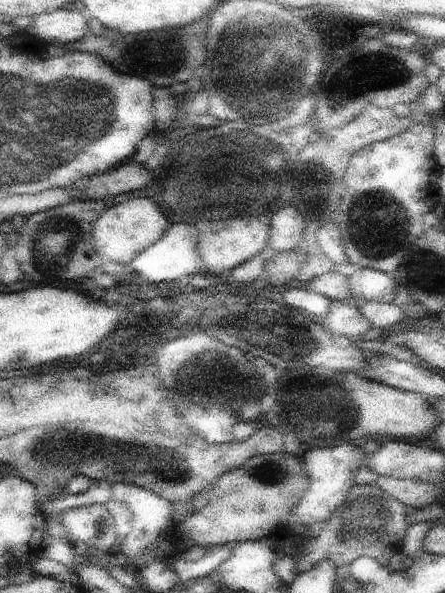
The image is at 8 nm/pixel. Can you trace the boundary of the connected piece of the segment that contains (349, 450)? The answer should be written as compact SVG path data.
M343 442L335 447L314 448L301 455L305 469L310 475L309 489L296 507L295 514L303 525L310 526L316 521L329 521L338 508L347 501L349 492L356 483L356 475L362 463L366 462L367 454L363 448Z

